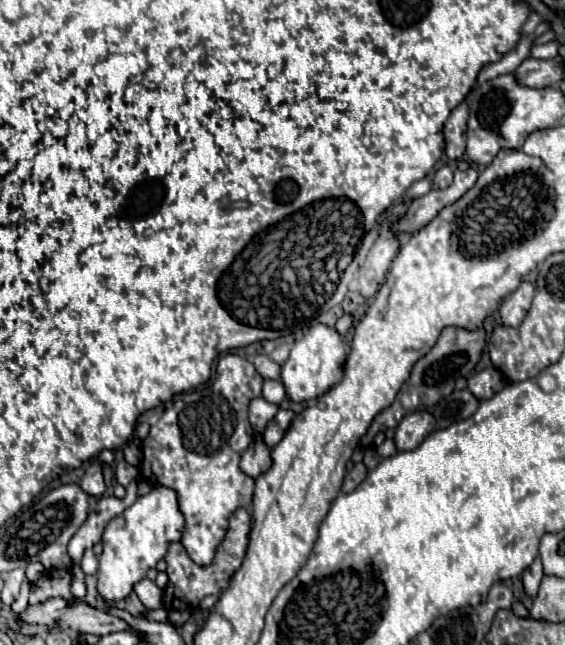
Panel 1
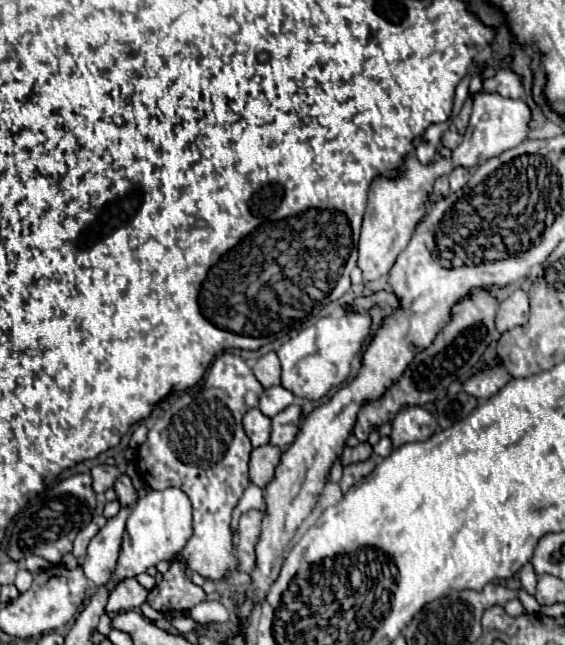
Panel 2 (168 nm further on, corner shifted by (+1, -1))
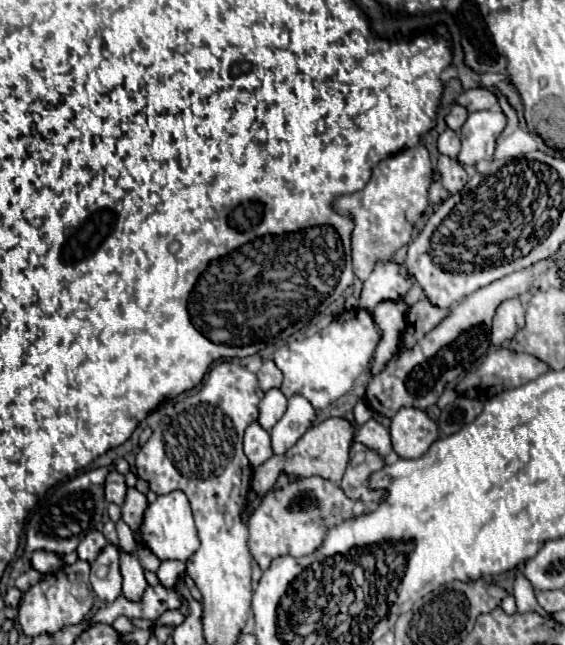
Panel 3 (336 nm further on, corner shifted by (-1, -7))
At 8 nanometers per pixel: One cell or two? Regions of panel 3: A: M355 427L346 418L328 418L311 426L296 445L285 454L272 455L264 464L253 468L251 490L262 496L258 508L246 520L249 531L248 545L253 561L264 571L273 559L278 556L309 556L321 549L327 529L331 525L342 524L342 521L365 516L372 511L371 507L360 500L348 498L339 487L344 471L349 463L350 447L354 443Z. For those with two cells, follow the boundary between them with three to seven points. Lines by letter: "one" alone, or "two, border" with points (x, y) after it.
A: two, border (338, 484), (320, 475), (299, 476), (281, 473), (275, 479), (273, 486), (262, 496)

